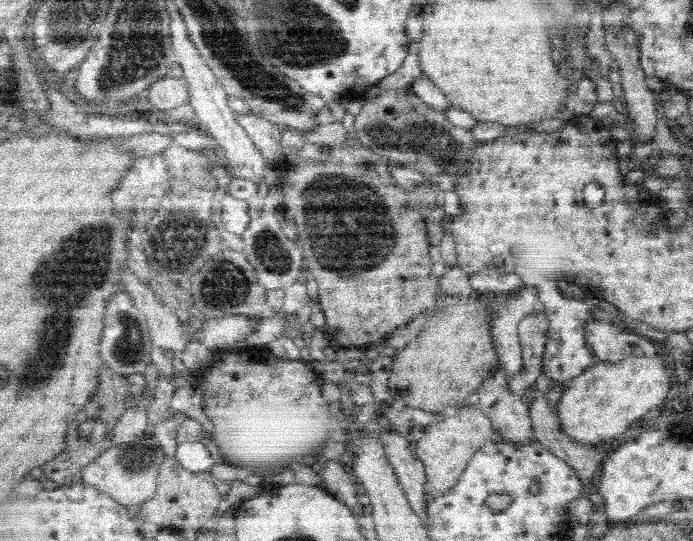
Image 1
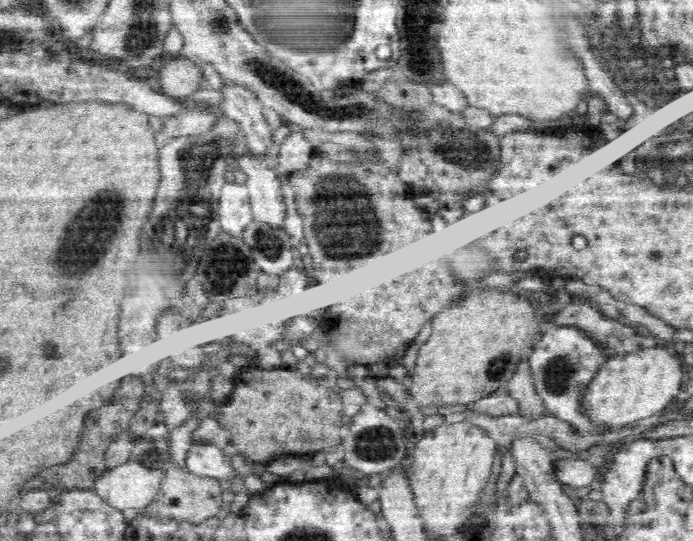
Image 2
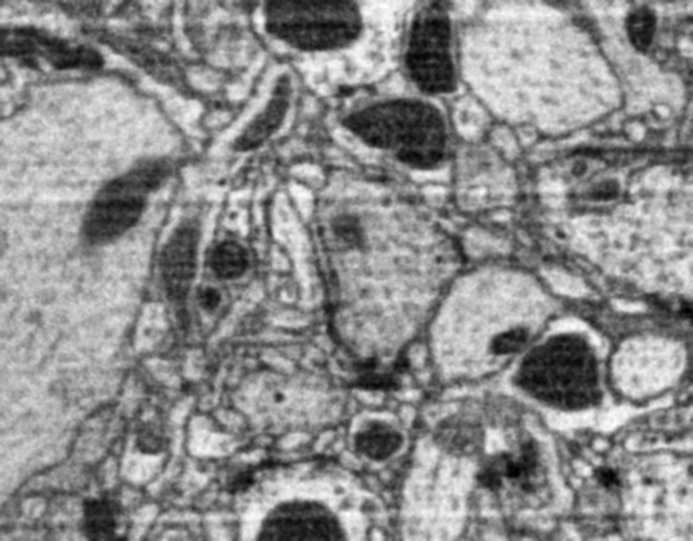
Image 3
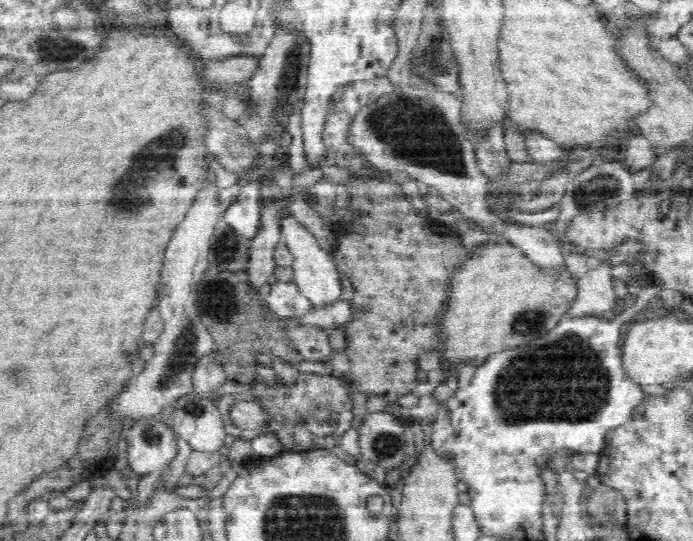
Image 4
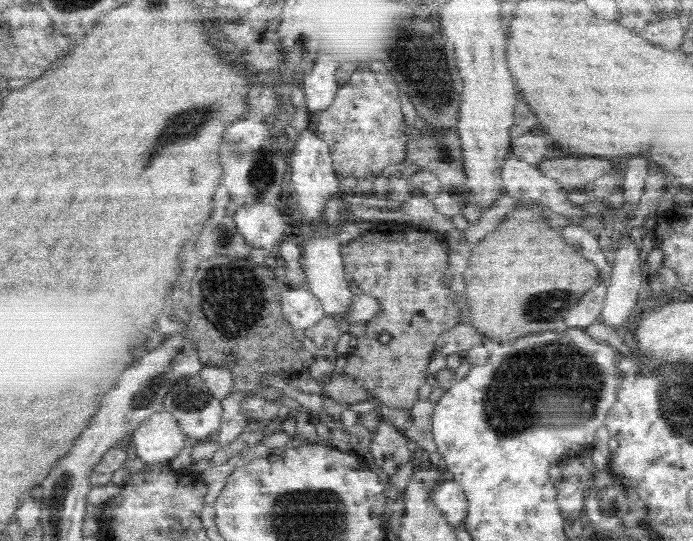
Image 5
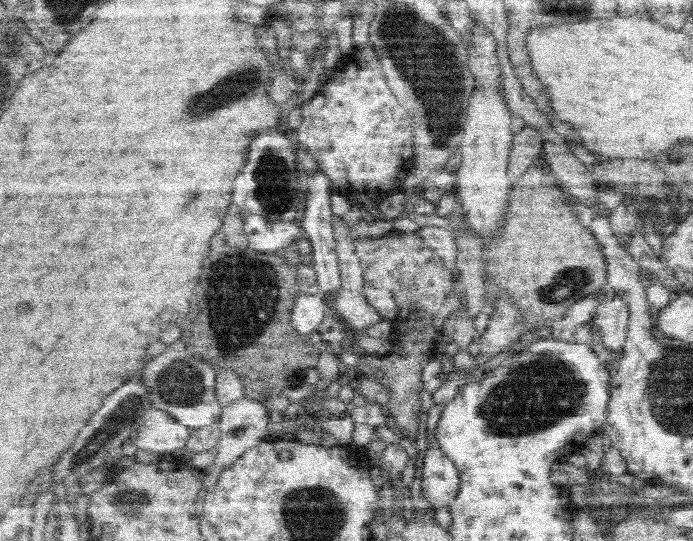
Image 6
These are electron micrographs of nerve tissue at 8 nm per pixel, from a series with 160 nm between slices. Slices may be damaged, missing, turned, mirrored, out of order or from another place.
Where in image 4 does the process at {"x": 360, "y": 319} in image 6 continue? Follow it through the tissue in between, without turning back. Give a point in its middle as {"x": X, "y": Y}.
{"x": 316, "y": 271}

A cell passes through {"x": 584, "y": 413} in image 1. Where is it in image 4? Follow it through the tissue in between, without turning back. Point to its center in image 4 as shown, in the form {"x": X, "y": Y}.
{"x": 662, "y": 350}

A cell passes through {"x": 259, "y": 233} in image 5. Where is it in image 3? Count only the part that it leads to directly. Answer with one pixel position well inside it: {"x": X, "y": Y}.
{"x": 237, "y": 217}

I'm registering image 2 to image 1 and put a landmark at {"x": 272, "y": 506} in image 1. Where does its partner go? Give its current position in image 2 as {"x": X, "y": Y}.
{"x": 278, "y": 518}

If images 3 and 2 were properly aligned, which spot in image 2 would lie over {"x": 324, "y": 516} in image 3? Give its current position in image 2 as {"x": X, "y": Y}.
{"x": 329, "y": 527}

